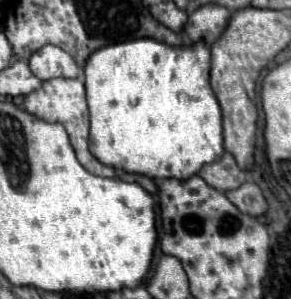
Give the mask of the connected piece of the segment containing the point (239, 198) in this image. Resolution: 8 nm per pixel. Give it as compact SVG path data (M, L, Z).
M243 183L239 189L233 189L229 193L229 201L243 213L251 215L251 217L259 217L265 213L267 203L265 197L261 193L261 189L255 183Z

